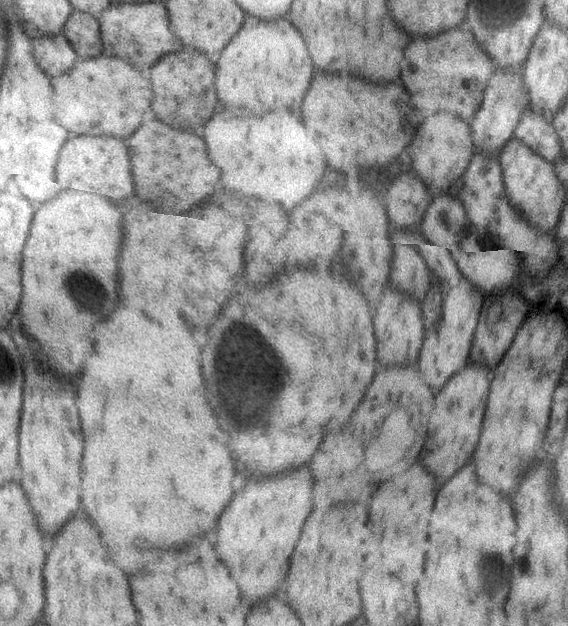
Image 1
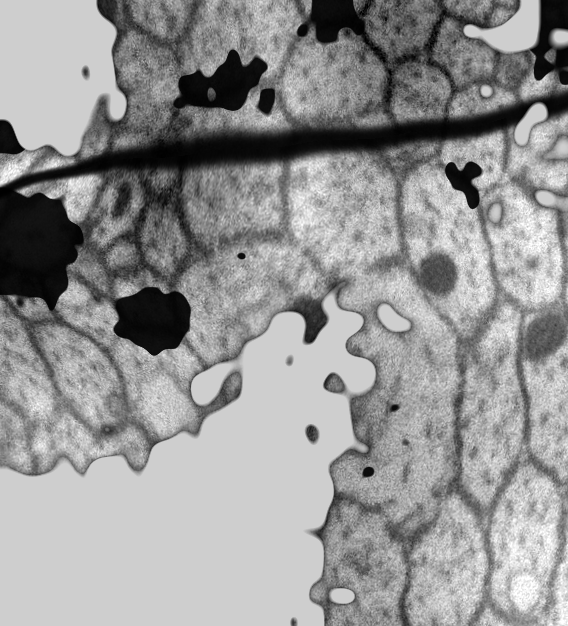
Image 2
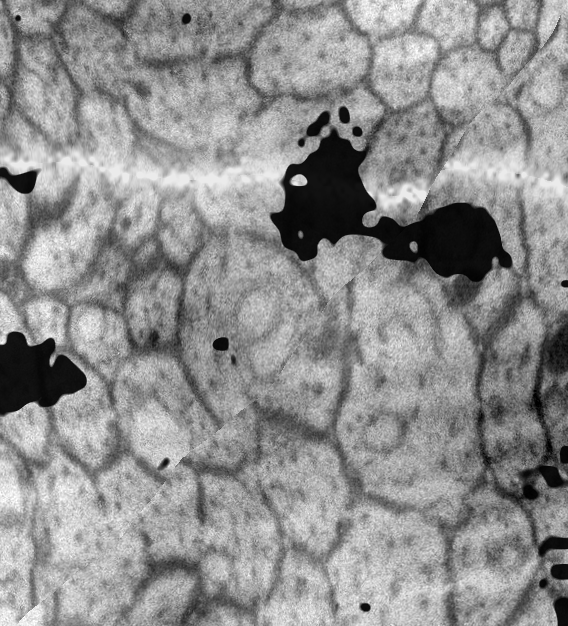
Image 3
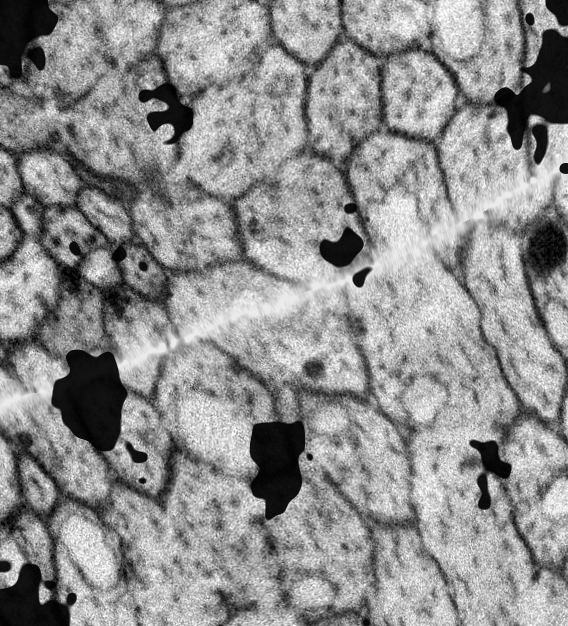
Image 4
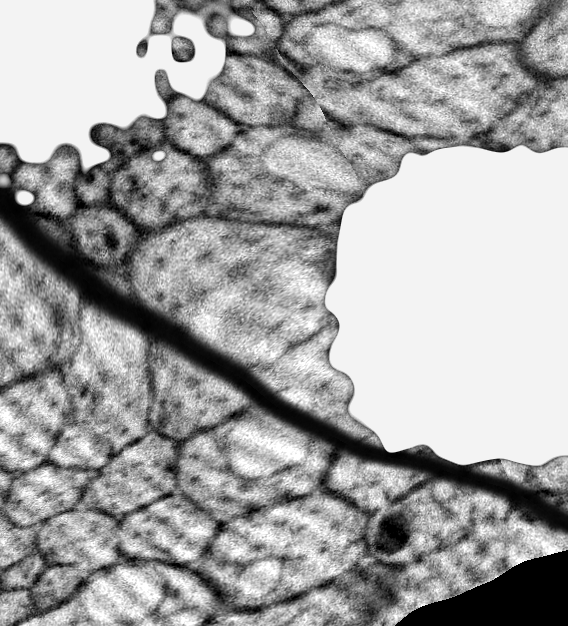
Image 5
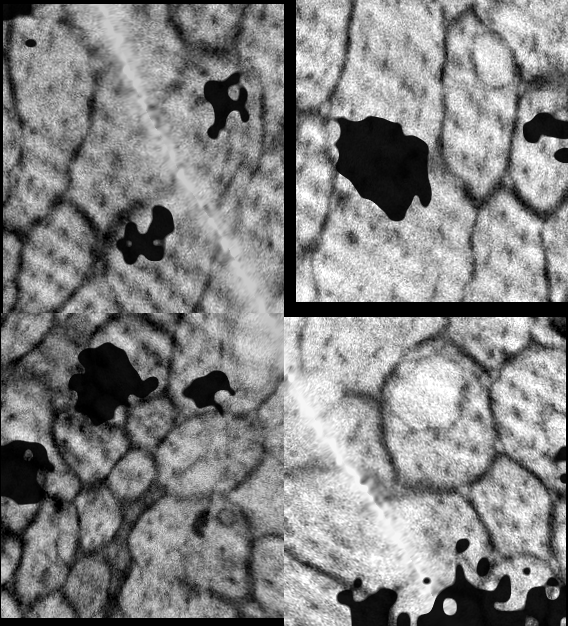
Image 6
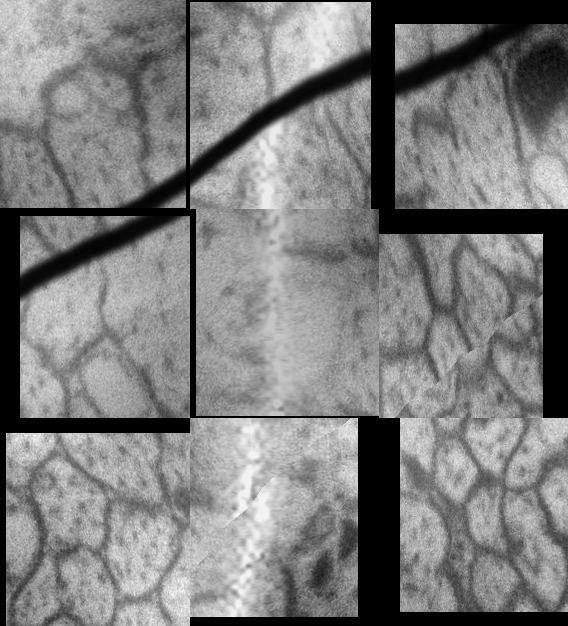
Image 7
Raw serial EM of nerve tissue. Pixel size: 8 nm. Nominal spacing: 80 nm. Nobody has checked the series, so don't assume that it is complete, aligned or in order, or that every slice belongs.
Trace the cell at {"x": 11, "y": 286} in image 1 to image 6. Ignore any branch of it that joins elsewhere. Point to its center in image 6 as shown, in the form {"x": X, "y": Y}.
{"x": 550, "y": 376}

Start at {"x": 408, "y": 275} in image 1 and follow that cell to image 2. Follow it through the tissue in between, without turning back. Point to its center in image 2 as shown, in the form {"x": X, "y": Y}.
{"x": 124, "y": 255}

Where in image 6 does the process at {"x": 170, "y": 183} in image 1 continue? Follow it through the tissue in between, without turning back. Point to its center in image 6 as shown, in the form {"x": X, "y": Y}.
{"x": 446, "y": 530}

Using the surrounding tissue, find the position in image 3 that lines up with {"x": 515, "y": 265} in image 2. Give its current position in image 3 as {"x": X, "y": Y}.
{"x": 549, "y": 267}

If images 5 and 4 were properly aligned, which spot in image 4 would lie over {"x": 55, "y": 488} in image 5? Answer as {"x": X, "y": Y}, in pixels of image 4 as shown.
{"x": 303, "y": 21}

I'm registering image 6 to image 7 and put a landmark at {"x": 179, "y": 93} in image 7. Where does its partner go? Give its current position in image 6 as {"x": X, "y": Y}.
{"x": 421, "y": 52}

